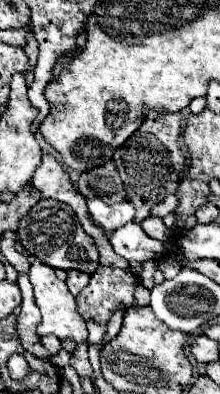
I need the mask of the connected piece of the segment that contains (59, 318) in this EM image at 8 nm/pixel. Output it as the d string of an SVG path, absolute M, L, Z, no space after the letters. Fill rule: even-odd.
M28 255L30 259L30 283L34 287L34 297L36 297L36 305L42 313L42 321L40 325L36 327L38 335L56 335L58 339L74 339L76 343L82 343L86 337L88 337L88 331L86 331L86 323L82 321L82 317L78 315L76 311L76 299L70 295L68 287L64 281L60 281L56 275L54 275L54 269L52 267L46 267L42 261L34 259L32 255Z

